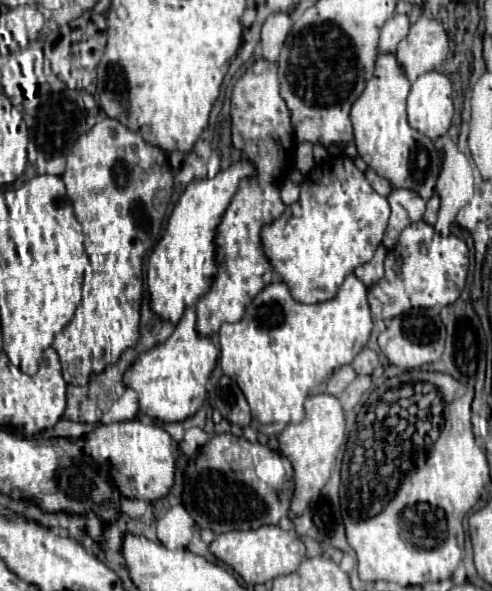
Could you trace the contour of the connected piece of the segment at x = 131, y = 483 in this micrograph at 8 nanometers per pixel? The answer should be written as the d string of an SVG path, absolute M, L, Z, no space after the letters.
M139 419L101 425L87 435L87 445L83 451L97 463L111 463L111 475L123 497L159 501L175 485L175 461L179 457L179 449L171 435L159 425L141 423Z

